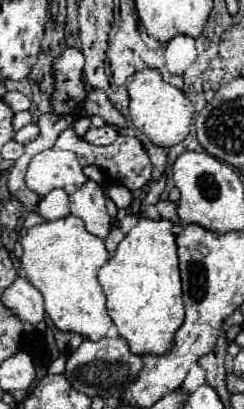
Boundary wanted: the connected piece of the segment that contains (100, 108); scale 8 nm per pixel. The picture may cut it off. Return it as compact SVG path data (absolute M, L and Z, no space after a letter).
M93 89L93 91L87 93L87 99L83 101L83 107L85 107L87 115L99 115L109 125L115 125L115 127L121 127L121 129L127 127L125 117L111 105L107 95L103 95L103 91L99 91L99 89Z

